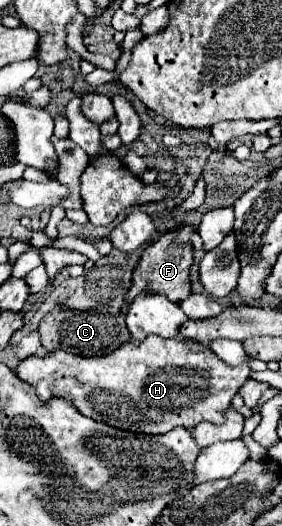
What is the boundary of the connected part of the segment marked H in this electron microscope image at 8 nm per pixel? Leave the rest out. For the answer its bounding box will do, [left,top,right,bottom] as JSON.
[16,336,252,434]

